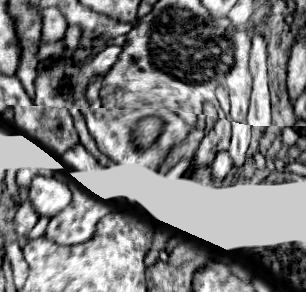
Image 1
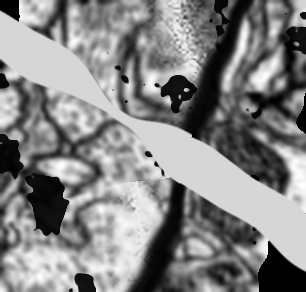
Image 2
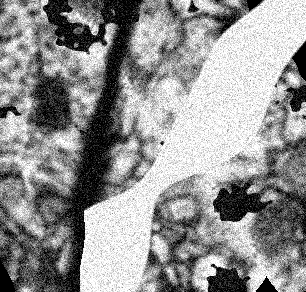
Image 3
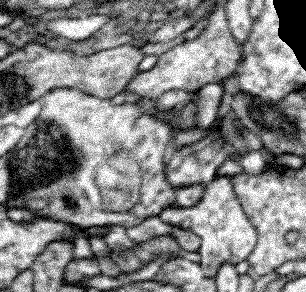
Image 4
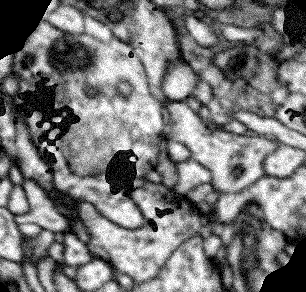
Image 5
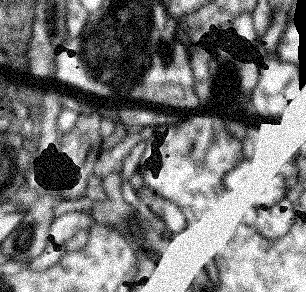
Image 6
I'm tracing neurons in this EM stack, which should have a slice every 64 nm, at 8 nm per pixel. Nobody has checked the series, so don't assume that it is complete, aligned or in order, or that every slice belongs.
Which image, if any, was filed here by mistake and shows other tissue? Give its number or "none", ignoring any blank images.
3

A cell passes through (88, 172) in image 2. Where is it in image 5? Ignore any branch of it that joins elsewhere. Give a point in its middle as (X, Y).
(96, 272)

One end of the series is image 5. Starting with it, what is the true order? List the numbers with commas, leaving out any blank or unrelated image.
5, 4, 6, 1, 2

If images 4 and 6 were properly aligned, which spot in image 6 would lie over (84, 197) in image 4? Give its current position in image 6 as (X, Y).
(163, 68)

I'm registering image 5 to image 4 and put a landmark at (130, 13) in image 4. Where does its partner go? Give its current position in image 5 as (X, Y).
(243, 61)

